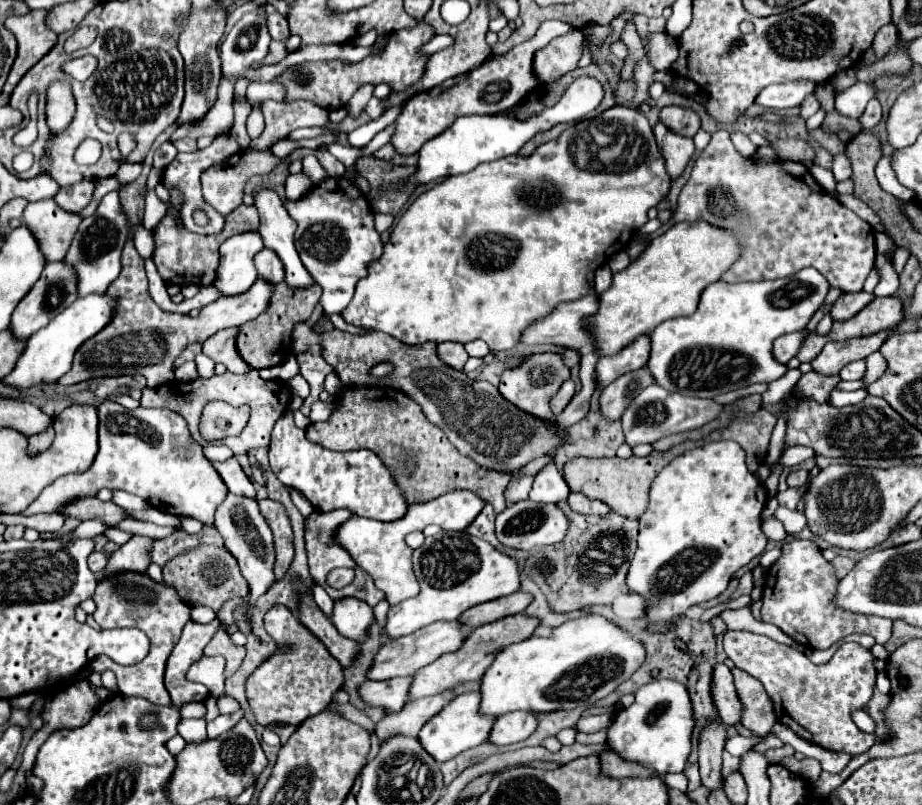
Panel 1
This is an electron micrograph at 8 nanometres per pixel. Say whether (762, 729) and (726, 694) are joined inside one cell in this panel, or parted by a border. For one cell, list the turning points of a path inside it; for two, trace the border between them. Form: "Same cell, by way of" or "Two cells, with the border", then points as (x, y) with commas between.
Two cells, with the border (731, 670), (732, 675), (734, 676), (734, 683), (736, 686), (736, 691), (738, 692), (738, 697), (740, 697), (743, 703), (743, 715), (741, 722)

